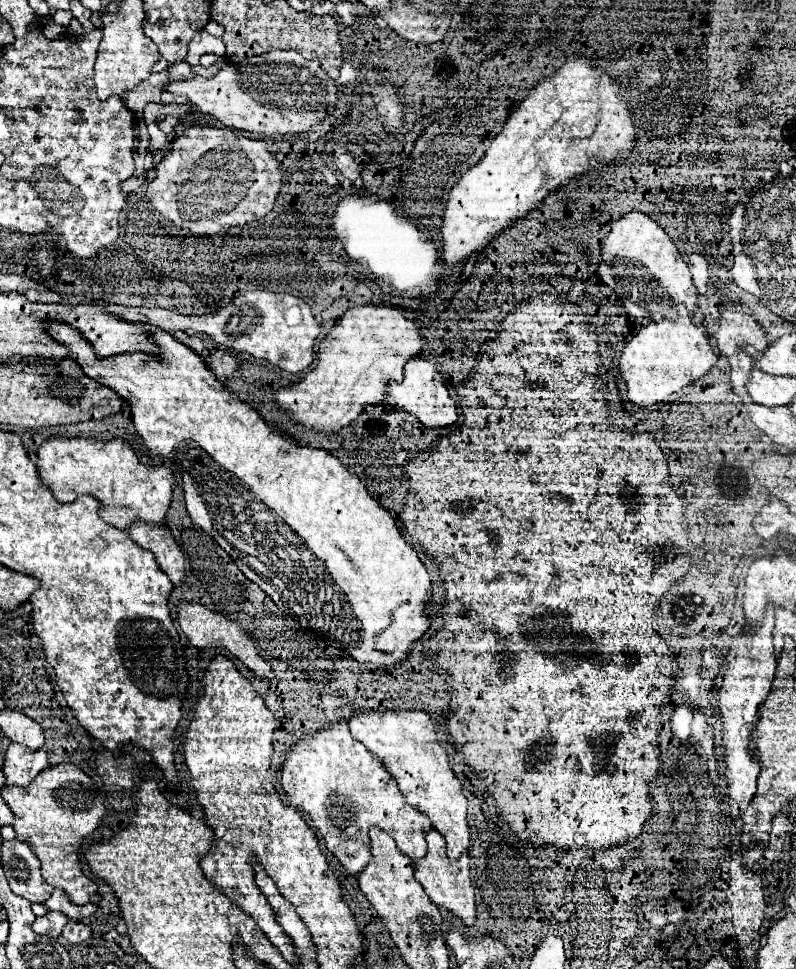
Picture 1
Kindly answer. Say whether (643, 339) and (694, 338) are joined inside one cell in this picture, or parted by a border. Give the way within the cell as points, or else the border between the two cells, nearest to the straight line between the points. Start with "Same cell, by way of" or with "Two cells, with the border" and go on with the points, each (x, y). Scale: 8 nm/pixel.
Same cell, by way of (669, 341)

